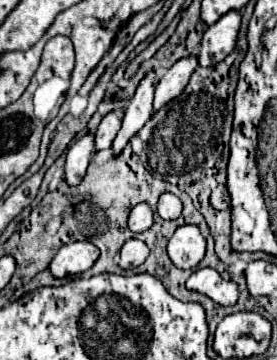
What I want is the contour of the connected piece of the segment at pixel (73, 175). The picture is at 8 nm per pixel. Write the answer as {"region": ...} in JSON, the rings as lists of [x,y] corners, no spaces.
{"region":[[[83,135],[77,143],[73,143],[67,149],[67,159],[65,159],[65,183],[69,187],[79,185],[81,177],[85,175],[91,157],[93,157],[93,135]]]}

